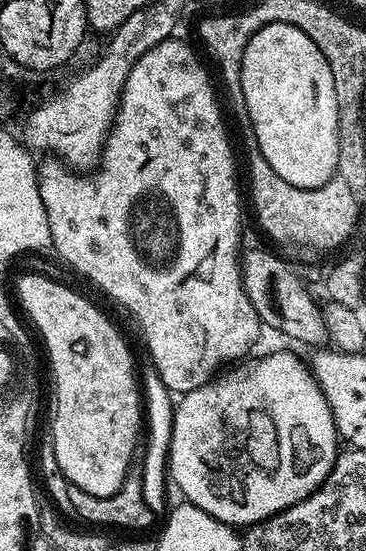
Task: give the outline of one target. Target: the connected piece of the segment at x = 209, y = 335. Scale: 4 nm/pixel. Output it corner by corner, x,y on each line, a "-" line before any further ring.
173,36
160,42
154,48
150,48
150,52
146,52
146,56
142,56
134,64
134,68
130,68
130,76
126,76
126,84
124,91
120,97
120,106
116,109
116,122
112,125
111,132
108,133
108,139
104,145
104,154
100,158
99,167
91,172
73,172
69,167
65,166
59,158
55,156
45,157
39,163
36,179
38,180
38,190
42,196
42,202
46,208
46,218
50,224
50,234
52,236
51,249
60,253
60,258
68,266
73,266
78,273
84,278
89,278
94,285
100,290
105,290
114,301
120,306
125,306
130,313
136,317
136,322
140,325
140,330
144,333
144,342
148,345
148,354
151,365
156,367
158,376
162,380
162,384
169,392
176,396
183,396
191,392
194,388
198,388
202,384
206,384
212,378
215,378
221,368
227,367
229,364
235,363
237,360
243,359
249,353
248,349
256,342
256,337
262,331
262,323
258,312
254,312
254,304
250,304
250,296
246,296
246,288
244,281
240,275
240,264
242,261
242,245
240,246
240,229
244,226
244,218
240,215
240,186
236,183
236,158
232,155
232,146
228,143
228,130
224,127
224,118
220,115
220,106
216,103
216,90
212,87
212,78
208,75
206,67
200,63
200,58
187,46
184,42
179,42
179,37

